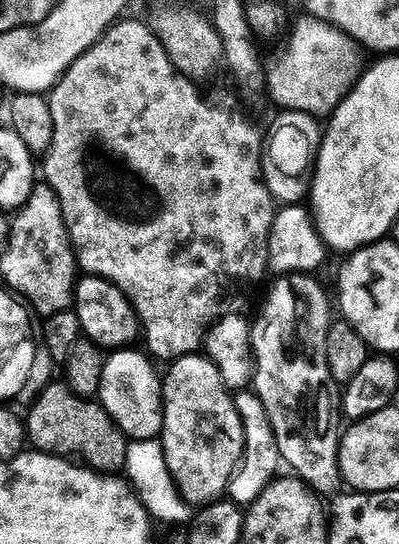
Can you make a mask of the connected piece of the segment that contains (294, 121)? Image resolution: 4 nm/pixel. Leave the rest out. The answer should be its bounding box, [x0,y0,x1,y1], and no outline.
[260,110,321,205]

